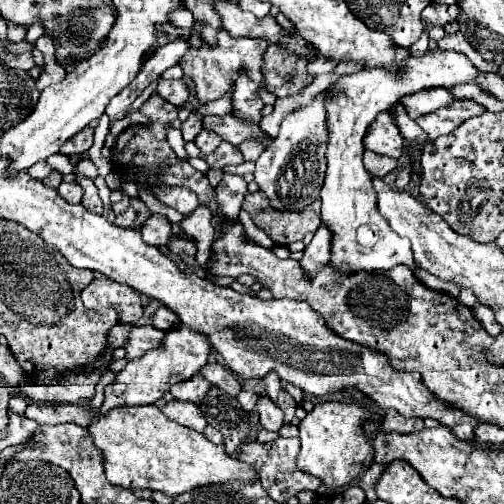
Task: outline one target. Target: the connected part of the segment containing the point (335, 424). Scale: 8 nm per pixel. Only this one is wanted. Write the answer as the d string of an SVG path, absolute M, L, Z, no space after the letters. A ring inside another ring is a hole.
M319 402L299 424L301 452L297 456L297 468L317 476L327 488L343 488L353 482L369 460L373 460L371 438L363 430L363 422L379 422L367 408L353 402Z

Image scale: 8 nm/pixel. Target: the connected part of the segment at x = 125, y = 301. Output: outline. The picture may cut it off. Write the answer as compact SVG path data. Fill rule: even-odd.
M95 278L83 292L83 304L87 308L109 308L113 306L122 324L136 324L143 316L141 296L125 284L117 284L109 278Z

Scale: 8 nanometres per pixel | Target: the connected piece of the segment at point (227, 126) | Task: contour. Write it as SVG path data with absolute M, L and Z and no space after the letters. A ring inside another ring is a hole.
M231 114L227 116L205 116L203 118L203 128L209 132L217 132L225 142L229 144L241 144L243 140L251 138L251 140L263 140L263 142L271 142L263 136L263 132L259 130L259 126L251 124L251 122L241 122L237 118L233 118Z

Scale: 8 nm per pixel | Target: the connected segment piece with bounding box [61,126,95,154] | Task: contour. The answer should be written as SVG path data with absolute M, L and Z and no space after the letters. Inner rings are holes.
M83 128L77 136L73 136L73 140L69 140L69 144L61 146L61 154L75 154L75 152L87 152L93 144L93 128Z

